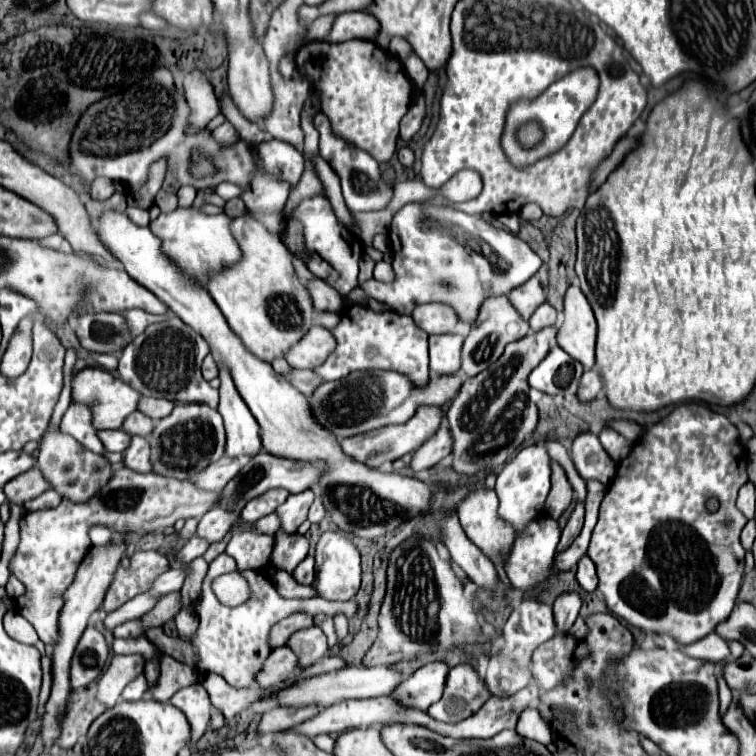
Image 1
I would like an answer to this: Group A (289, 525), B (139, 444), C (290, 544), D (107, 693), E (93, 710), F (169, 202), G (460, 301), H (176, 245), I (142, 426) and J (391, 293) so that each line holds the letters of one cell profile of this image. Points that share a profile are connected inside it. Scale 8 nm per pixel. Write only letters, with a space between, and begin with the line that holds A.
A
B
C
D
E
F
G J
H
I

